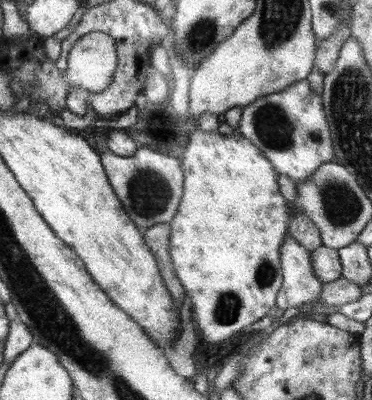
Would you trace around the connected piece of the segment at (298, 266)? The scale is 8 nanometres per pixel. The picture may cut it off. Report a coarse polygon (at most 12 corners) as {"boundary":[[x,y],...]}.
{"boundary":[[280,245],[278,309],[317,305],[322,290],[311,251]]}

